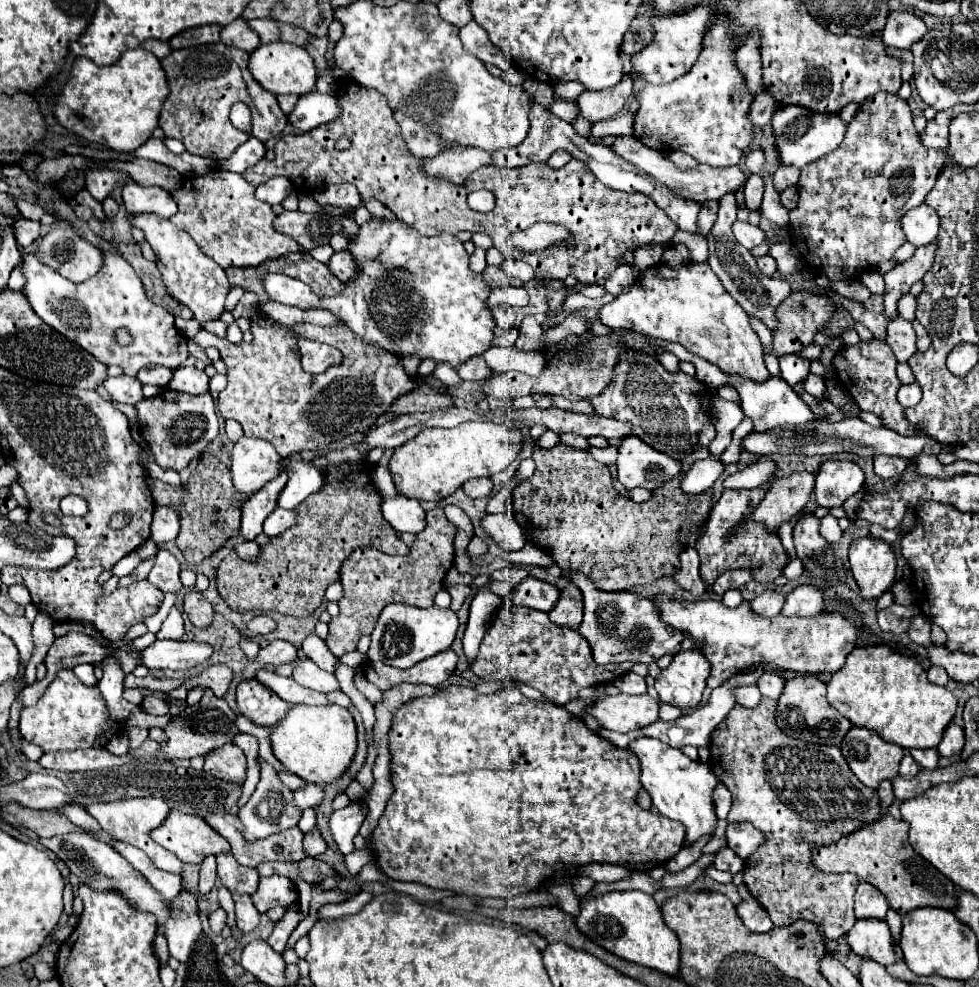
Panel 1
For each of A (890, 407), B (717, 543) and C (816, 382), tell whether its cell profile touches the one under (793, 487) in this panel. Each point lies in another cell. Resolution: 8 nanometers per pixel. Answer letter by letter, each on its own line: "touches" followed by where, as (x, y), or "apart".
A: apart
B: touches (759, 520)
C: apart

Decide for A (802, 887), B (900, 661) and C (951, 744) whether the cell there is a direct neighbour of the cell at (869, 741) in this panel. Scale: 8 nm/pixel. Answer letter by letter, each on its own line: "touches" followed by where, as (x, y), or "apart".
A: touches (854, 772)
B: touches (880, 736)
C: apart

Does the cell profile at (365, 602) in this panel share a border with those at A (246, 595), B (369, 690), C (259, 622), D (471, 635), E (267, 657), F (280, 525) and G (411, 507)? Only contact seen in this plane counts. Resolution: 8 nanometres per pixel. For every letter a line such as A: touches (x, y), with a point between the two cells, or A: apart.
A: touches (373, 547)
B: apart
C: apart
D: apart
E: apart
F: apart
G: touches (425, 524)

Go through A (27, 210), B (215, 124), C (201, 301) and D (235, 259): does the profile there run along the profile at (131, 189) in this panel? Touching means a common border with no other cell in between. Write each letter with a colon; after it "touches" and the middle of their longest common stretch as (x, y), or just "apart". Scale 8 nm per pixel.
A: apart
B: apart
C: touches (150, 212)
D: touches (176, 205)

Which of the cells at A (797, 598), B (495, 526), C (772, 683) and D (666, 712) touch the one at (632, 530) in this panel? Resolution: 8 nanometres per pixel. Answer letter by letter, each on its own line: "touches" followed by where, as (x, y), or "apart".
A: apart
B: touches (519, 525)
C: apart
D: apart

